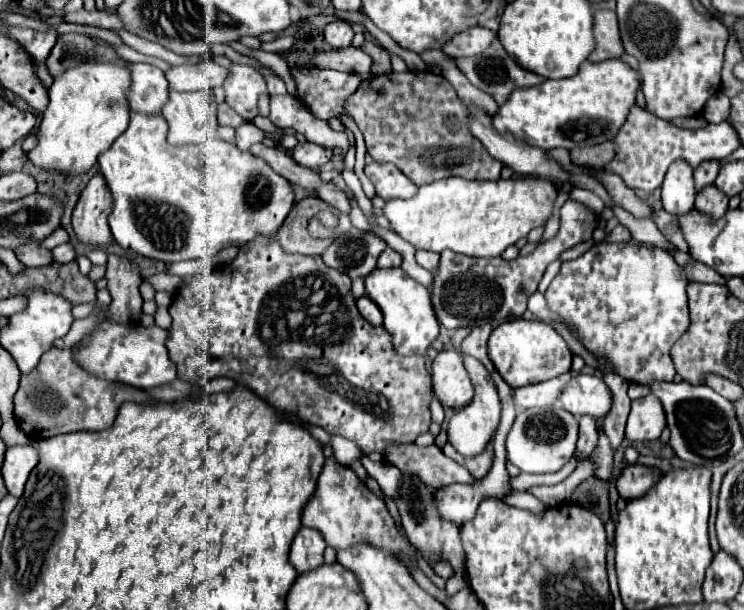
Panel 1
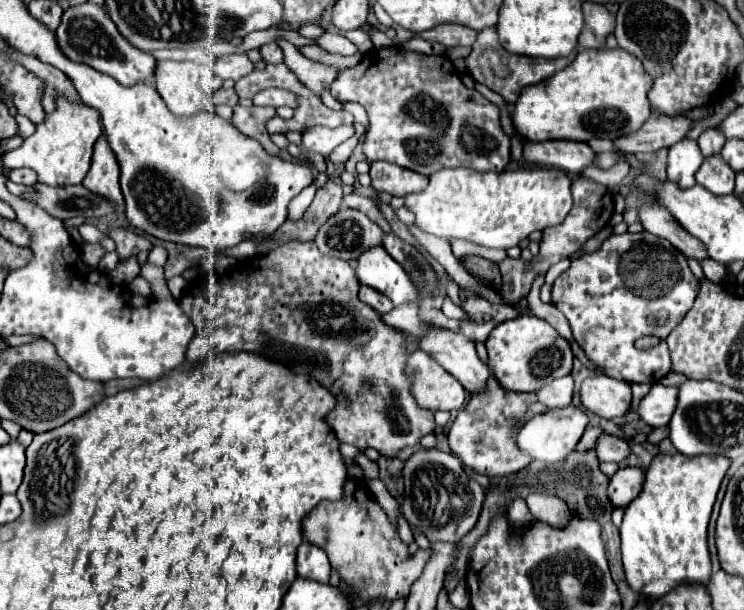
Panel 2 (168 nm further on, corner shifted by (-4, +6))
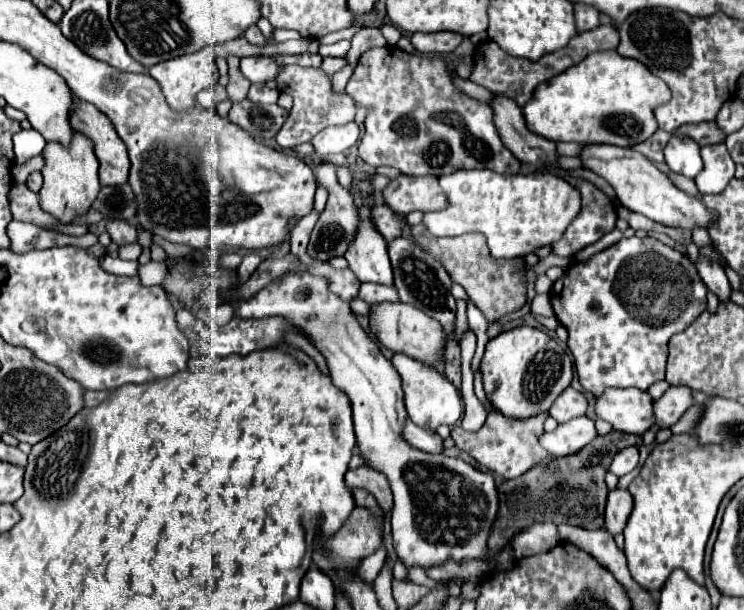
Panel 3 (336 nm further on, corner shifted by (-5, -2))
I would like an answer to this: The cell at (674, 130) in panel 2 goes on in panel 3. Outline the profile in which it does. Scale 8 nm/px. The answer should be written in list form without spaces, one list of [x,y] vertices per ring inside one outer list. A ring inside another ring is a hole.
[[[706,121],[706,123],[696,123],[696,125],[684,125],[682,129],[674,131],[674,135],[690,135],[698,145],[710,145],[710,143],[722,143],[726,135],[718,131],[716,121]]]

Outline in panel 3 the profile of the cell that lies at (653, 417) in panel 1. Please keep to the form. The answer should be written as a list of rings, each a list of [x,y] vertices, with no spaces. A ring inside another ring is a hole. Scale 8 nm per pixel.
[[[668,387],[668,391],[654,403],[654,415],[656,415],[656,425],[662,427],[672,427],[684,411],[692,405],[692,389],[688,387]]]

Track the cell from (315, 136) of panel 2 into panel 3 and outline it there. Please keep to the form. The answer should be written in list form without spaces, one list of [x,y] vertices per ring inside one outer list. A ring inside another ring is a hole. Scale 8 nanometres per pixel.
[[[346,123],[342,127],[326,127],[322,129],[314,139],[314,149],[318,155],[326,157],[332,153],[348,151],[352,145],[356,145],[360,135],[360,129],[356,123]]]

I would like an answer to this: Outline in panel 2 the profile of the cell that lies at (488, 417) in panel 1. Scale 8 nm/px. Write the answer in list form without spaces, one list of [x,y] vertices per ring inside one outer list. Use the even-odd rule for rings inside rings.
[[[443,327],[431,329],[425,337],[421,337],[419,349],[425,349],[427,355],[453,373],[469,393],[485,391],[489,367],[479,359],[475,343],[465,335]]]

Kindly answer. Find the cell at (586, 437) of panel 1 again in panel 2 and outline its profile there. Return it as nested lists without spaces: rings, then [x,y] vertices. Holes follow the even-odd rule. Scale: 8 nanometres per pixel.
[[[601,433],[595,441],[595,451],[601,461],[621,463],[629,455],[629,443],[619,437],[613,437],[609,433]]]

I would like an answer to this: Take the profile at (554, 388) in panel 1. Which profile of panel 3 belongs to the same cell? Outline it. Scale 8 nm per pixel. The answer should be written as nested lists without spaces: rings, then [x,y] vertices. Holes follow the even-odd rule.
[[[568,387],[566,391],[560,393],[560,397],[554,401],[554,405],[550,407],[550,415],[558,421],[558,423],[566,423],[572,417],[580,417],[584,415],[588,409],[588,401],[584,397],[584,393]]]

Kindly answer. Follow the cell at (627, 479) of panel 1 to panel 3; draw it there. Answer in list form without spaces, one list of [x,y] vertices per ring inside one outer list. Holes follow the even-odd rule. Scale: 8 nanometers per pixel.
[[[614,489],[608,495],[608,503],[606,503],[606,531],[610,531],[610,535],[618,535],[624,531],[626,521],[630,517],[632,511],[632,495],[628,491],[620,491]]]

